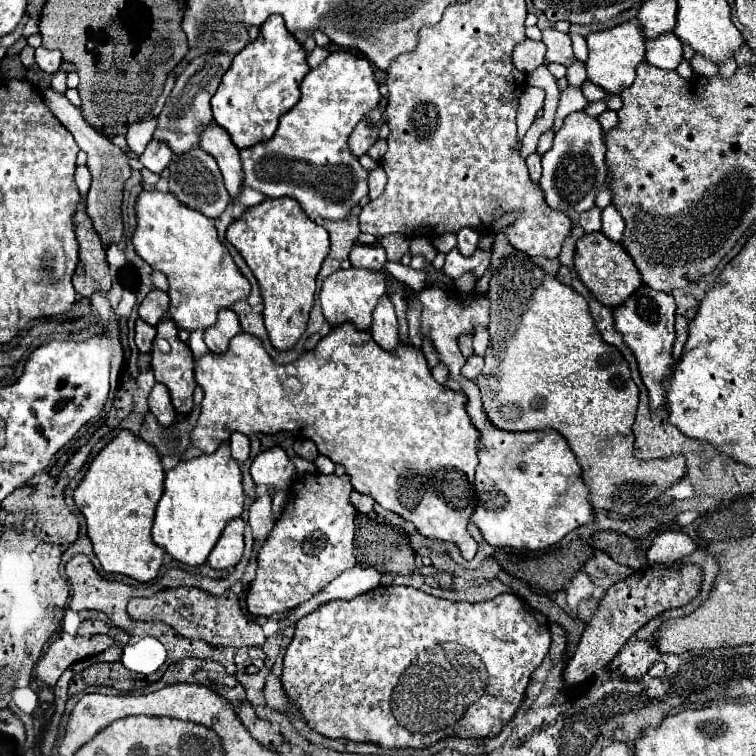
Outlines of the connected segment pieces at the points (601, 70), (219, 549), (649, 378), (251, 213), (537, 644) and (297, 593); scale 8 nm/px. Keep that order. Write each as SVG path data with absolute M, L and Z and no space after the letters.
M636 19L622 23L618 27L606 29L606 31L598 31L598 33L590 33L586 37L588 41L588 61L586 61L586 71L588 71L588 79L602 87L606 93L612 95L620 95L626 87L632 85L634 77L636 77L636 65L644 61L644 43L646 37L642 35L642 25L636 23Z
M240 517L232 519L226 529L222 531L218 543L214 545L210 557L208 557L208 565L212 569L232 569L238 565L238 561L242 559L242 551L244 551L244 521Z
M642 285L634 295L630 295L630 299L624 305L614 309L614 327L624 335L624 343L636 355L642 381L648 389L650 409L662 409L666 405L662 381L668 377L672 367L674 313L676 313L674 297L664 291L654 291L648 285Z
M282 197L264 199L260 205L246 209L244 215L230 225L226 239L238 249L260 283L264 299L262 317L272 347L278 351L294 347L306 329L314 305L316 275L330 251L328 231L310 221L296 199Z
M376 587L350 601L324 603L304 615L286 649L280 681L306 725L320 735L370 741L384 749L416 749L452 735L498 735L520 709L530 675L548 647L548 619L516 595L502 593L490 601L464 603L438 599L414 587Z
M310 473L300 475L294 479L294 483L288 489L288 503L280 515L280 519L274 523L274 529L270 531L264 549L258 555L258 571L256 579L252 581L248 589L248 611L258 617L272 617L278 613L288 613L300 603L312 599L324 585L328 585L332 579L336 579L342 571L352 569L356 565L354 557L354 519L356 509L350 503L350 477L342 475L322 475L322 473Z

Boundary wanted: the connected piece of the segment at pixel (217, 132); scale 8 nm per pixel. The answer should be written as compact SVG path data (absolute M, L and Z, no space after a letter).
M216 123L208 125L202 131L200 147L218 161L220 171L224 175L226 189L232 195L230 199L236 201L240 187L242 187L242 179L244 179L242 163L240 163L240 157L238 157L238 147L234 147L230 135L226 135L226 131L222 131L222 127L216 127Z

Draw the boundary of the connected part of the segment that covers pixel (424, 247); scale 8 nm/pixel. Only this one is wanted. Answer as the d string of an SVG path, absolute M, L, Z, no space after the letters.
M416 237L410 241L410 253L412 255L424 255L428 261L432 261L436 249L434 249L434 245L430 245L430 241L426 237Z

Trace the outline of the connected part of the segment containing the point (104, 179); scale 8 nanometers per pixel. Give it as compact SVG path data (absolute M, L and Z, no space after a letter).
M46 87L42 91L42 101L46 101L50 111L74 135L74 139L80 145L80 149L88 155L88 169L92 173L92 187L90 187L88 197L86 197L86 213L88 213L88 217L92 221L92 227L98 233L104 249L108 249L112 243L118 243L122 239L122 233L124 233L124 225L122 225L122 197L124 197L124 183L132 175L132 169L128 165L128 155L120 147L112 145L108 141L108 137L98 135L98 131L94 131L94 127L90 127L86 123L86 119L82 117L80 109L76 109L66 99L66 95L56 95L56 91L52 87Z

